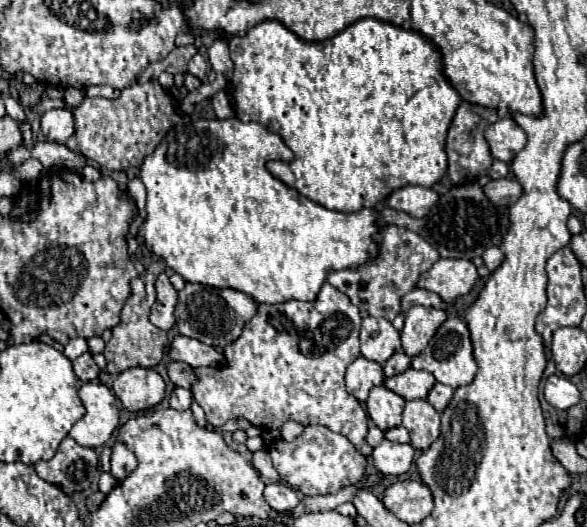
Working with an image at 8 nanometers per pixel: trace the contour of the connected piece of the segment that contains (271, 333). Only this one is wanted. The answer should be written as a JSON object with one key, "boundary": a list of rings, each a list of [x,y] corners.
{"boundary":[[[324,283],[318,297],[308,303],[286,301],[278,305],[260,305],[252,321],[246,323],[240,339],[224,347],[224,365],[196,369],[198,381],[192,385],[192,395],[206,411],[206,421],[216,429],[230,419],[248,419],[254,425],[266,429],[280,429],[288,419],[304,427],[324,425],[336,433],[346,435],[364,457],[370,457],[372,447],[366,443],[368,415],[358,399],[344,387],[346,367],[360,357],[360,321],[358,307],[352,307],[350,299],[336,291],[330,283]]]}

